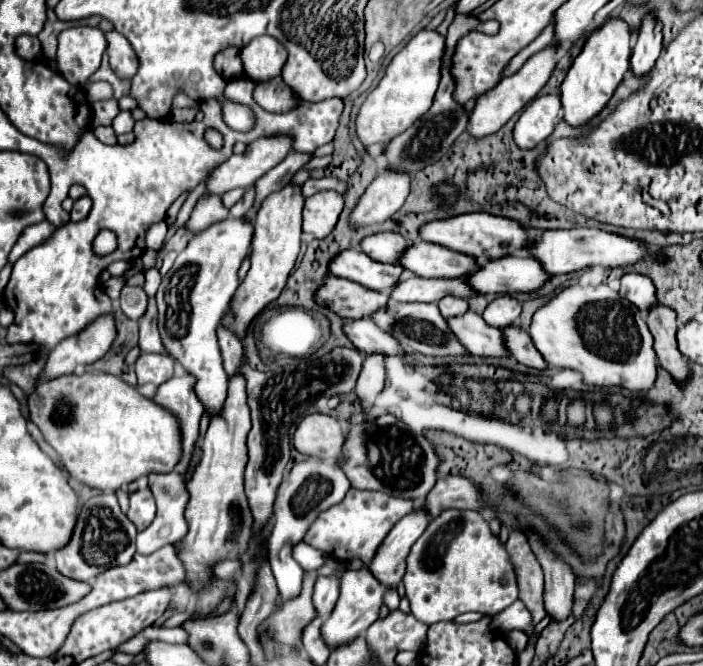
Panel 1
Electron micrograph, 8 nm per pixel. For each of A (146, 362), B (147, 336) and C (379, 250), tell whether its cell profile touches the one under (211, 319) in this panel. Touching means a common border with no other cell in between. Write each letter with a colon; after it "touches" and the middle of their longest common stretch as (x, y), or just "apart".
A: touches (172, 357)
B: touches (157, 326)
C: apart

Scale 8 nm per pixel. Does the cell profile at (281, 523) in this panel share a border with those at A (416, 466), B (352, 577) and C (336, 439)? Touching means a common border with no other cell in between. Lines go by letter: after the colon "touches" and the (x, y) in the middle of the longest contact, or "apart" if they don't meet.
A: touches (343, 474)
B: apart
C: touches (320, 459)

